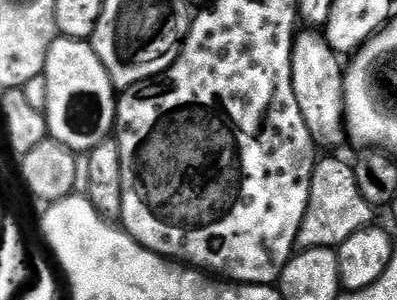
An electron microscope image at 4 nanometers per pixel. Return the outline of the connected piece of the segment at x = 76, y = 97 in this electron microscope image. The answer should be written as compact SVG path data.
M57 37L44 62L48 109L46 131L51 138L77 153L87 153L109 136L116 122L117 92L91 42Z

